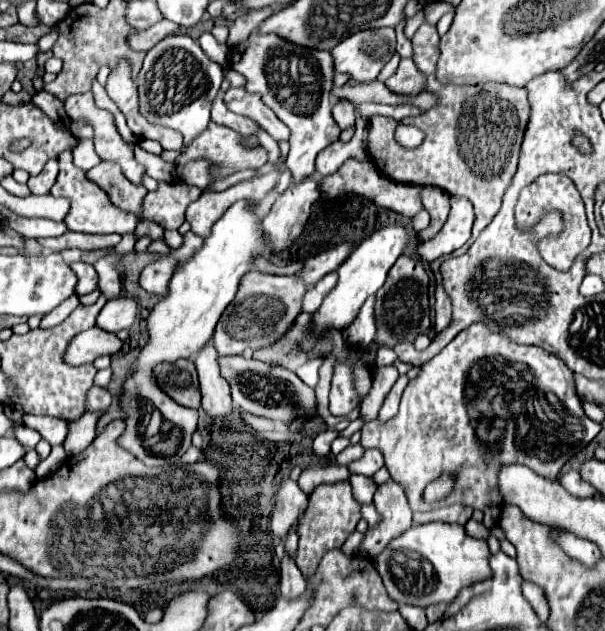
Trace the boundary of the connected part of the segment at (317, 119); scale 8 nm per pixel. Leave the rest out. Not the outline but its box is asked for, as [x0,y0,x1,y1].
[232,31,340,183]

